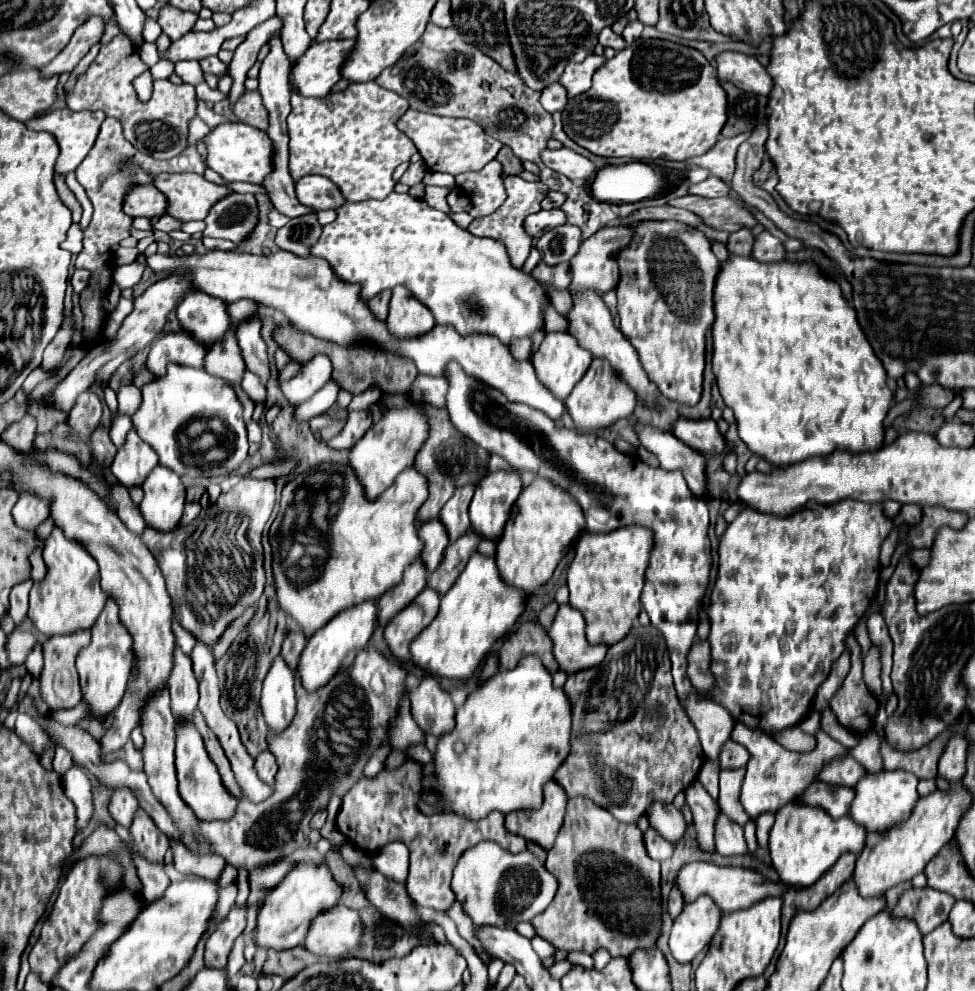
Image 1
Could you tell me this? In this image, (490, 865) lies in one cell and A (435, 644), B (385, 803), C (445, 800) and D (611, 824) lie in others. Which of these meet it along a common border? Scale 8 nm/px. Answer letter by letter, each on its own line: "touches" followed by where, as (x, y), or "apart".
A: apart
B: touches (473, 845)
C: apart
D: touches (554, 894)

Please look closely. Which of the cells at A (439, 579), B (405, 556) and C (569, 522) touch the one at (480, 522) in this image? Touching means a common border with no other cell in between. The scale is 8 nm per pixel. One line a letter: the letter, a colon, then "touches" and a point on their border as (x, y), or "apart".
A: touches (477, 532)
B: apart
C: touches (509, 515)

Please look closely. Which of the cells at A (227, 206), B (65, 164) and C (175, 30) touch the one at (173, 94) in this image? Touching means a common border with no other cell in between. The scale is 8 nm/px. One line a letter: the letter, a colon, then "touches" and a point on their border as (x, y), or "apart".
A: apart
B: touches (87, 110)
C: apart

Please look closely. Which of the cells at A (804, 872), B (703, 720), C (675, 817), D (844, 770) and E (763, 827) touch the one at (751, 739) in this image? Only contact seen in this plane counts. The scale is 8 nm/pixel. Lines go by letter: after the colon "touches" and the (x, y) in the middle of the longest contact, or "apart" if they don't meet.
A: touches (783, 805)
B: touches (731, 730)
C: apart
D: touches (826, 762)
E: touches (764, 812)

